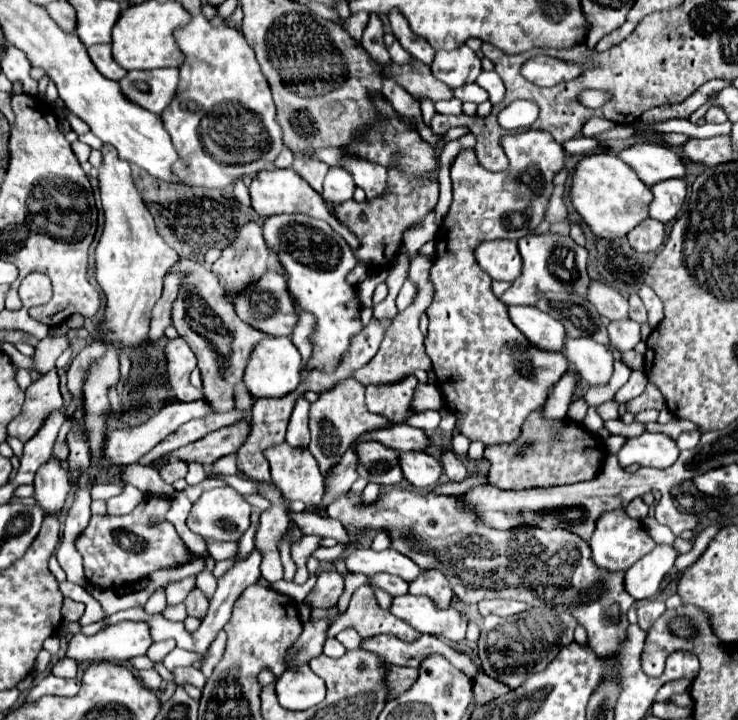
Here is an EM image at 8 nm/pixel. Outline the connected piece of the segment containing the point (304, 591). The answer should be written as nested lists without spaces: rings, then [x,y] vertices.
[[[311,575],[306,583],[298,585],[294,582],[286,582],[285,580],[277,581],[271,587],[276,591],[286,594],[291,599],[295,599],[296,603],[301,603],[304,601],[305,597],[315,586],[318,575]]]

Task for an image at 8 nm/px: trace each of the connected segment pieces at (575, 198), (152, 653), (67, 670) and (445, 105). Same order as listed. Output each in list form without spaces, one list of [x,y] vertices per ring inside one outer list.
[[[609,153],[583,157],[573,173],[569,197],[581,219],[589,225],[589,229],[603,239],[625,237],[633,227],[637,227],[643,219],[649,217],[651,189],[639,181],[639,177],[619,161],[619,157]]]
[[[169,639],[169,641],[159,641],[155,643],[149,651],[147,651],[147,657],[153,661],[153,663],[163,663],[163,659],[169,655],[169,651],[175,647],[175,641]]]
[[[63,657],[53,665],[53,673],[59,677],[75,677],[77,675],[77,663],[69,657]]]
[[[449,99],[449,101],[437,101],[435,103],[435,109],[437,113],[443,113],[443,115],[461,115],[463,109],[461,109],[461,101],[459,99]]]

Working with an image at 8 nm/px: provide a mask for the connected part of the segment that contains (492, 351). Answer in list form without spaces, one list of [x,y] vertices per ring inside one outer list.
[[[525,131],[523,135],[507,137],[503,139],[503,149],[509,157],[509,169],[501,173],[491,173],[481,167],[475,149],[459,151],[451,163],[453,201],[435,235],[435,261],[429,269],[435,295],[425,311],[429,317],[425,349],[437,377],[435,385],[443,395],[445,407],[457,417],[455,429],[469,441],[481,441],[485,447],[517,441],[529,413],[545,405],[549,389],[557,383],[553,381],[557,379],[557,373],[565,373],[569,369],[569,363],[561,351],[545,351],[531,345],[527,337],[509,321],[507,307],[491,291],[491,277],[487,277],[487,273],[483,273],[473,259],[473,247],[481,241],[521,239],[529,235],[543,219],[553,191],[553,177],[563,169],[565,151],[549,133]]]

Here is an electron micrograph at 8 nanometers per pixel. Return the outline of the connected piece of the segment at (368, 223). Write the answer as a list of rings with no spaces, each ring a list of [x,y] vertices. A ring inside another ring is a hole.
[[[389,169],[389,189],[383,197],[357,203],[357,201],[343,201],[339,205],[331,205],[331,213],[343,221],[343,225],[355,233],[359,239],[359,249],[353,251],[357,263],[365,265],[371,271],[381,271],[391,265],[403,245],[403,233],[417,225],[429,211],[435,209],[439,197],[439,183],[437,181],[411,181],[403,177],[399,171]],[[365,215],[365,221],[361,219]]]

